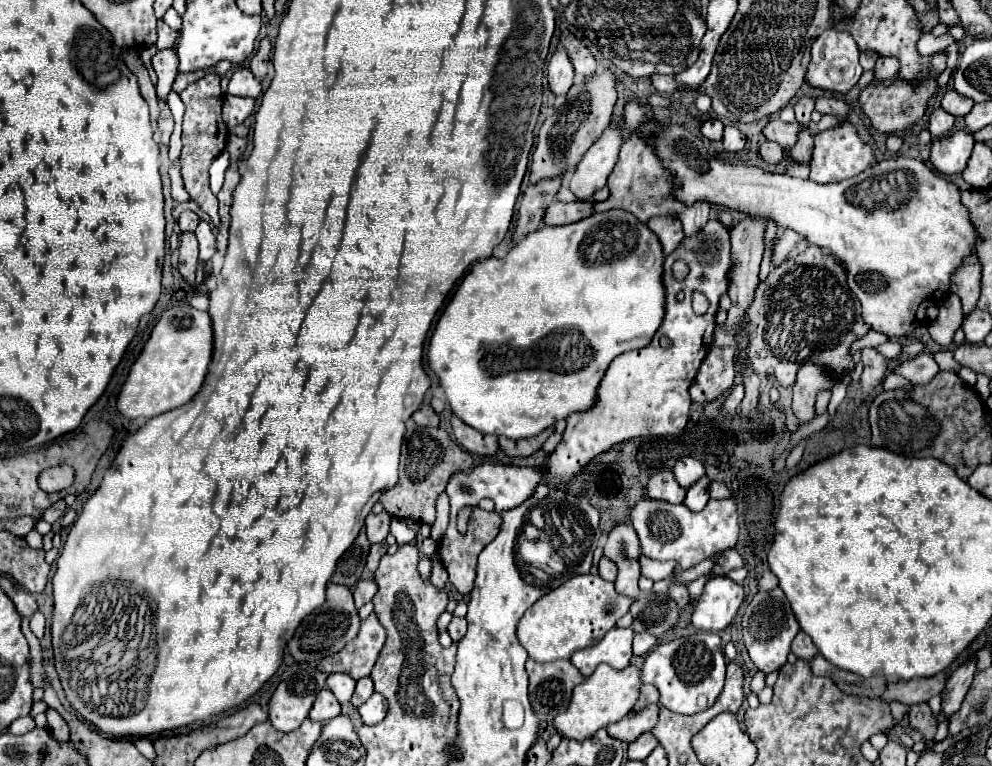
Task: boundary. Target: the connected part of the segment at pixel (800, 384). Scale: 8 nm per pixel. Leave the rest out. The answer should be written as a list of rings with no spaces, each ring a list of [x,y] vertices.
[[[815,364],[801,366],[797,382],[793,386],[793,414],[801,422],[811,422],[815,418],[815,396],[821,390],[833,388],[835,380]]]

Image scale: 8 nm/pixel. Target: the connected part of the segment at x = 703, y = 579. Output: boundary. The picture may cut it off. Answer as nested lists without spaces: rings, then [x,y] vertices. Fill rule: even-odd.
[[[701,576],[698,579],[691,581],[687,587],[690,594],[690,601],[693,601],[694,598],[701,595],[705,584],[710,580],[711,578],[709,576]]]

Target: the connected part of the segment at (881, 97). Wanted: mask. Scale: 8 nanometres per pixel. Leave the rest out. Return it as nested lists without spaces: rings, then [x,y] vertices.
[[[943,52],[933,54],[931,56],[931,78],[925,80],[925,84],[921,88],[909,88],[909,84],[905,82],[891,82],[891,84],[871,84],[867,86],[861,96],[861,108],[863,112],[871,118],[873,126],[879,132],[887,132],[887,134],[909,134],[909,130],[923,118],[925,108],[927,108],[927,100],[931,94],[937,92],[937,84],[935,84],[935,74],[943,72],[947,64],[947,56]]]

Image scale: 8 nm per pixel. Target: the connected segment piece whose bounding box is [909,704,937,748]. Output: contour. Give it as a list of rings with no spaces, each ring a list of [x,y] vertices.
[[[917,704],[917,706],[909,708],[909,722],[911,722],[911,728],[919,730],[927,738],[927,748],[929,748],[931,738],[937,732],[937,722],[935,722],[929,706],[927,704]]]

